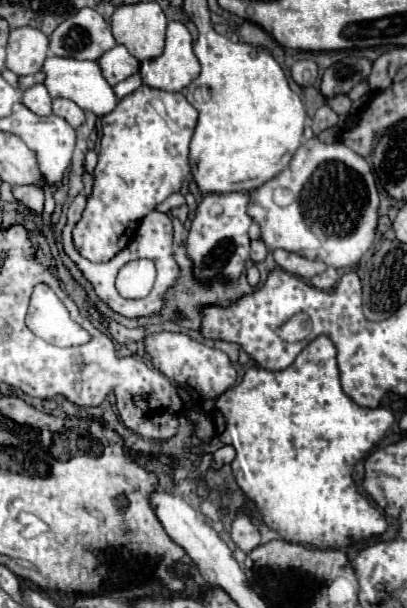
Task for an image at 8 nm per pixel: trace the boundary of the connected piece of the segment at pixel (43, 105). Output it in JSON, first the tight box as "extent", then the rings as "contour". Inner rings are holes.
{"extent":[22,83,52,117],"contour":[[[40,83],[40,85],[34,85],[30,87],[28,91],[24,91],[22,95],[22,103],[36,115],[40,117],[46,117],[52,113],[52,99],[46,91],[46,87]]]}

